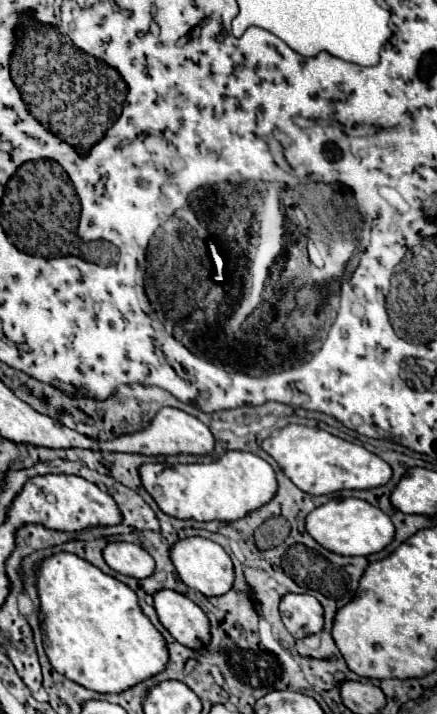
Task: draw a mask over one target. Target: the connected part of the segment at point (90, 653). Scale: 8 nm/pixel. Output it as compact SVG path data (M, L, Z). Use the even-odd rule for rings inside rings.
M59 552L39 566L45 652L51 666L65 678L101 694L119 694L157 676L169 662L167 642L141 612L137 594L87 560Z

